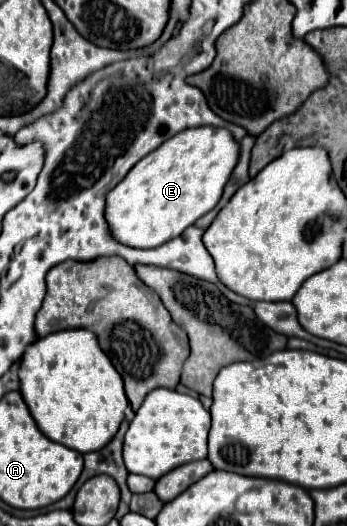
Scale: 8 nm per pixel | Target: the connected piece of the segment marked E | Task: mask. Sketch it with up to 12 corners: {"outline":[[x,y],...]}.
{"outline":[[189,128],[107,192],[119,244],[157,248],[213,210],[239,144]]}

